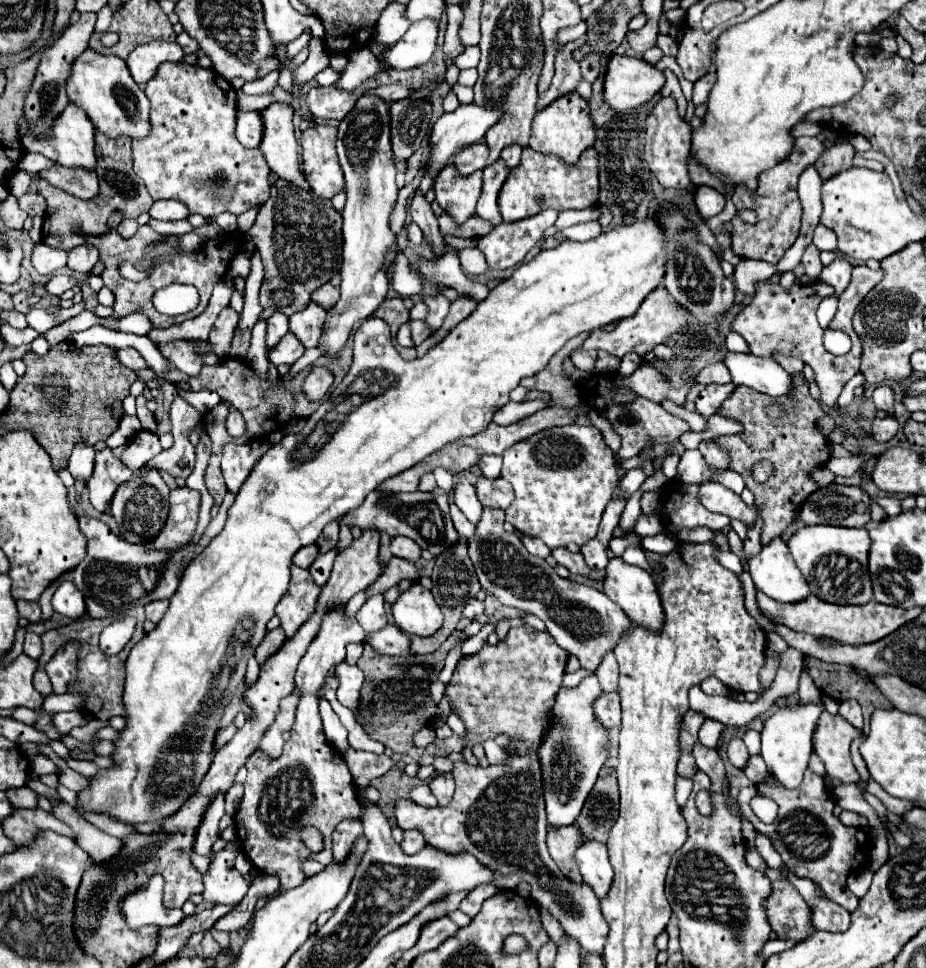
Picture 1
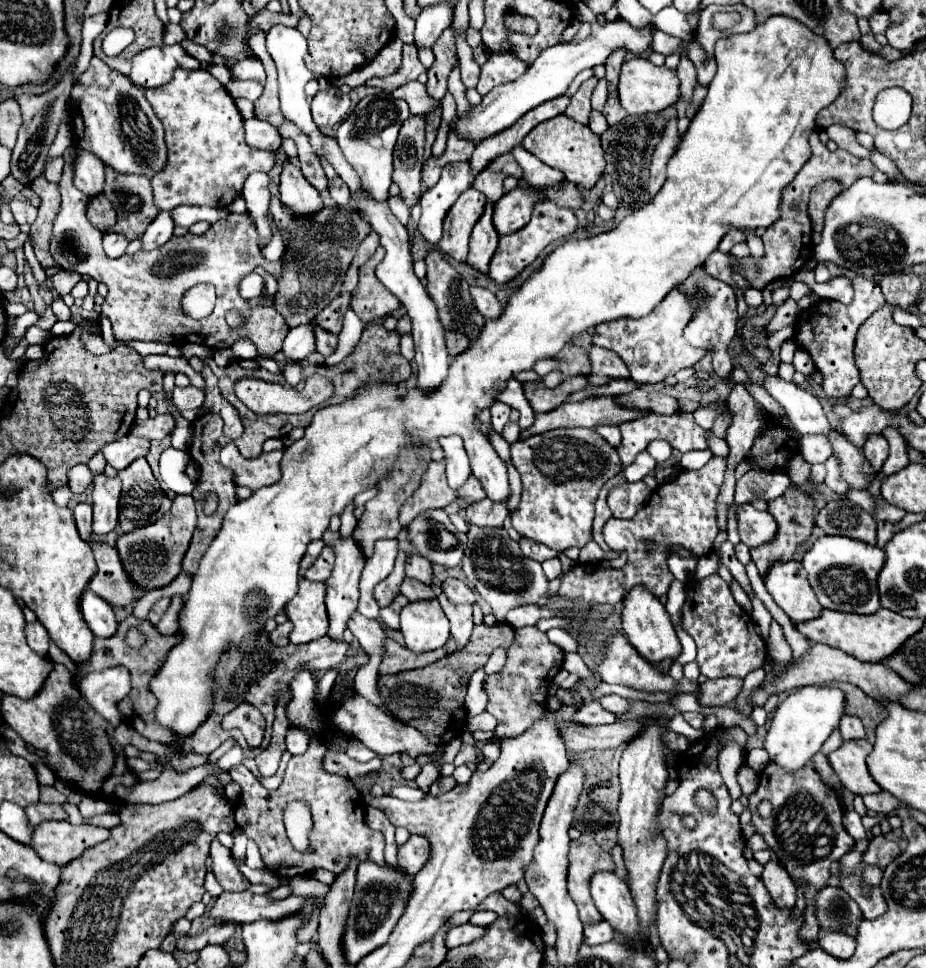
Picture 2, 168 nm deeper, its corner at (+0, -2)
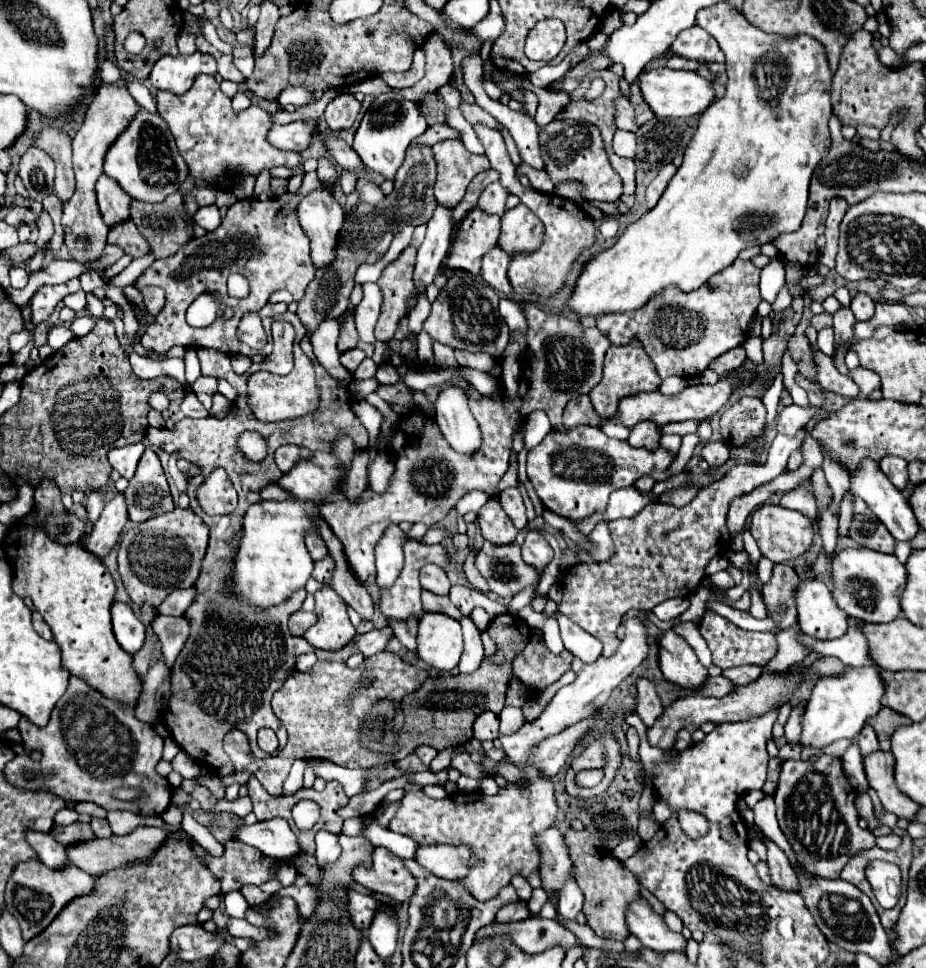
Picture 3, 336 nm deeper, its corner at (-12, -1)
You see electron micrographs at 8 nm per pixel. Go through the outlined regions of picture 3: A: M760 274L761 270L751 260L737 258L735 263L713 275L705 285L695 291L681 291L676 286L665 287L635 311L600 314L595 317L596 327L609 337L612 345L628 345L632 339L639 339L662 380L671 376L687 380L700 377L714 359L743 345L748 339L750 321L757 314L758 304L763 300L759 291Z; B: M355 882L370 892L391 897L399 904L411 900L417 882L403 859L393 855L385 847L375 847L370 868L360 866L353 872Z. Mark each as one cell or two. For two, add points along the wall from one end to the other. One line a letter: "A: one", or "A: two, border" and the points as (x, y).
A: one
B: one

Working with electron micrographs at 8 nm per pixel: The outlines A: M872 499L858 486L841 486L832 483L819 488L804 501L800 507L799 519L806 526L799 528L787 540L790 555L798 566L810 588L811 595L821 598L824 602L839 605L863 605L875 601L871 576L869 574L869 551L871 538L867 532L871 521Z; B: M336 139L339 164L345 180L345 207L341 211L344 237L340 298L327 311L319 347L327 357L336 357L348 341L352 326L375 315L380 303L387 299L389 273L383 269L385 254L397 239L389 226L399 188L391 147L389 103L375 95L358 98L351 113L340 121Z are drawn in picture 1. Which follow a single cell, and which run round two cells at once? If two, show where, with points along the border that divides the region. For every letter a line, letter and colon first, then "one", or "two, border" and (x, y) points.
A: two, border (806, 526), (831, 524), (866, 528)
B: one

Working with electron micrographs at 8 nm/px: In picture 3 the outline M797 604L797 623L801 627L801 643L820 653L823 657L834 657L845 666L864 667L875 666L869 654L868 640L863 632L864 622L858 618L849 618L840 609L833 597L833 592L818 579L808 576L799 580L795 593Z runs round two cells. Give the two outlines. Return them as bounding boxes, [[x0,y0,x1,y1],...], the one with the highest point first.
[[795,579,848,641],[801,618,875,667]]

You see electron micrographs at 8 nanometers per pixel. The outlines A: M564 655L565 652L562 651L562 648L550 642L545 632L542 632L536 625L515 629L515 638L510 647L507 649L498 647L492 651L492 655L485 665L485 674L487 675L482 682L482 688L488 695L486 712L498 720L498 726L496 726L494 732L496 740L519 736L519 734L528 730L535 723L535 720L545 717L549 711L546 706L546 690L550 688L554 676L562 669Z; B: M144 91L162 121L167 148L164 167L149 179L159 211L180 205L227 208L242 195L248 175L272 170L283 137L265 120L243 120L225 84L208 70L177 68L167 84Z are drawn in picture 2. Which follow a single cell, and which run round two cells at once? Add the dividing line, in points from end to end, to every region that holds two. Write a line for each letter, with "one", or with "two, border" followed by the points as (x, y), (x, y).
A: two, border (507, 649), (504, 665), (498, 671), (487, 675)
B: two, border (244, 120), (242, 124), (244, 141), (250, 147), (274, 151)

